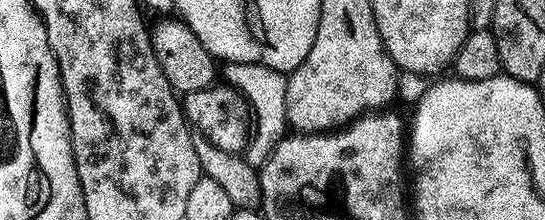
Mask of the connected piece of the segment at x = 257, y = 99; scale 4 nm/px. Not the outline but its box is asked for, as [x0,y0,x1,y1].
[221,62,288,169]

